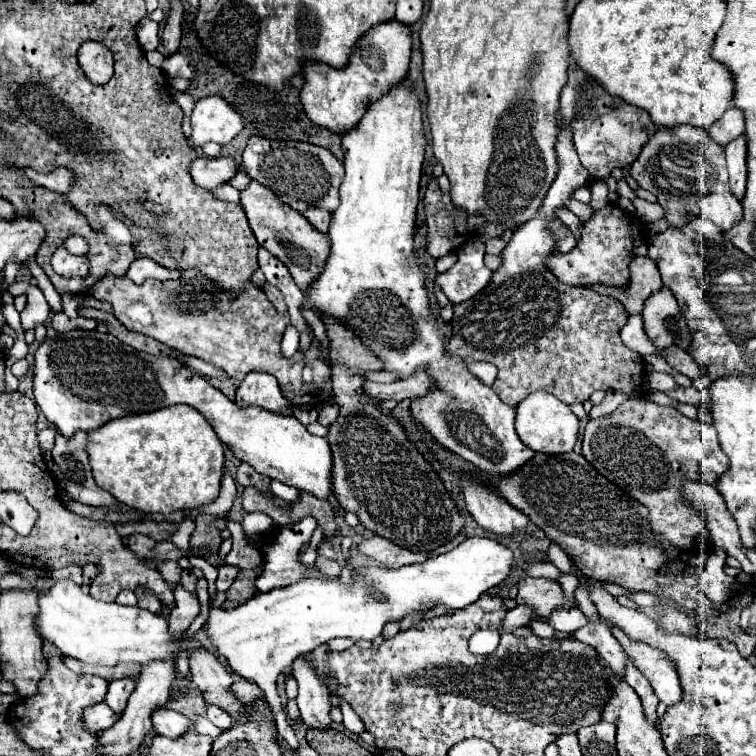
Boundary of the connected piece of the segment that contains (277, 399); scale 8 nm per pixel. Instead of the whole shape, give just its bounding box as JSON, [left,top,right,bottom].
[235,373,291,415]

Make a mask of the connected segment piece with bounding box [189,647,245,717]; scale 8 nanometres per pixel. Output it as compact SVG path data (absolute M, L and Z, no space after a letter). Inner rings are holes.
M197 647L195 651L191 651L189 657L191 657L189 669L191 669L193 685L197 685L197 689L203 693L205 703L207 705L213 703L213 705L227 709L231 717L243 715L245 705L241 701L235 701L229 689L233 679L225 671L225 667L215 659L215 655L205 651L203 647Z

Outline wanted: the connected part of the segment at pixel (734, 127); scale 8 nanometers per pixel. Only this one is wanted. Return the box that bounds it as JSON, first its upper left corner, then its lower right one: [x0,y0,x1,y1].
[709,109,743,147]

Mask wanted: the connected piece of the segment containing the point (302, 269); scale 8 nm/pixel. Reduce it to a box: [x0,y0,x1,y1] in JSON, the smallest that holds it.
[241,181,327,291]

